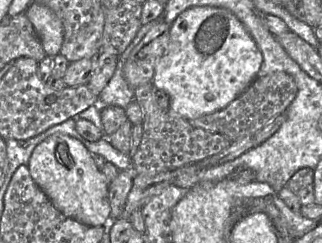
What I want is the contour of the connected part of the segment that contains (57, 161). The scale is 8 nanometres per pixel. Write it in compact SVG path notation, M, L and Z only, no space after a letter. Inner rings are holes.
M53 134L35 147L27 167L33 181L63 215L91 227L109 224L109 184L80 141L65 134Z

